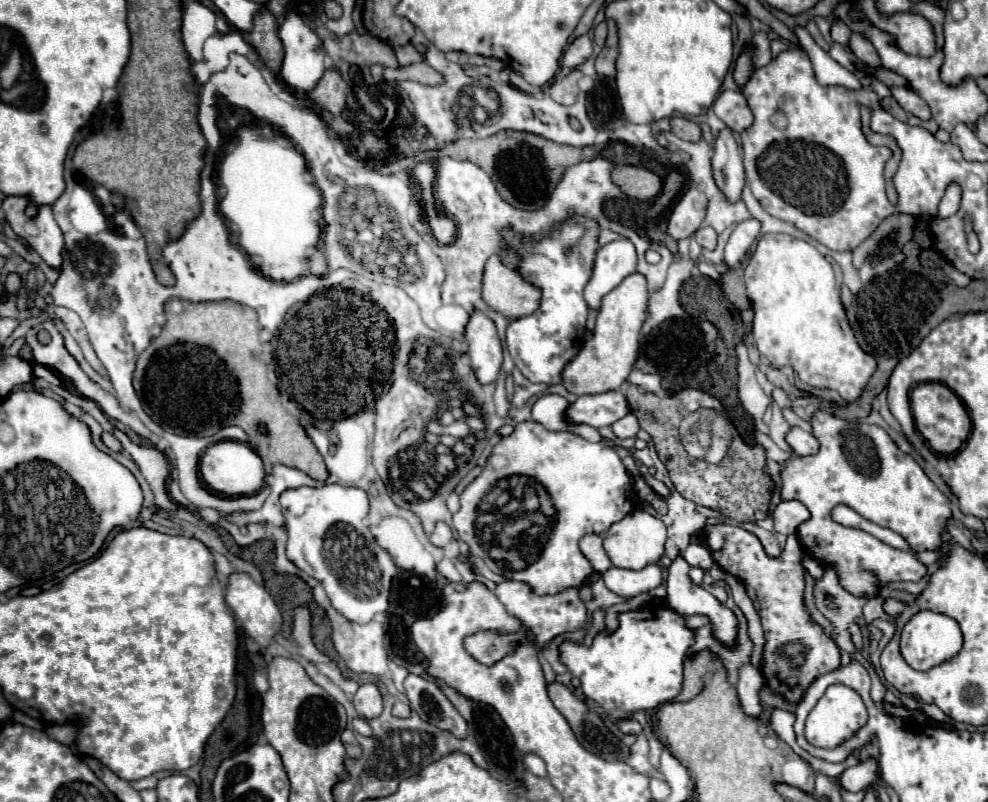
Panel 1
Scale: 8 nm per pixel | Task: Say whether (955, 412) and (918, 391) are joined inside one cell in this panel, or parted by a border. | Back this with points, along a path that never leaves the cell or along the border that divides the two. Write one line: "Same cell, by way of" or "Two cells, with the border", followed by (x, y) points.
Same cell, by way of (943, 409), (934, 397)

